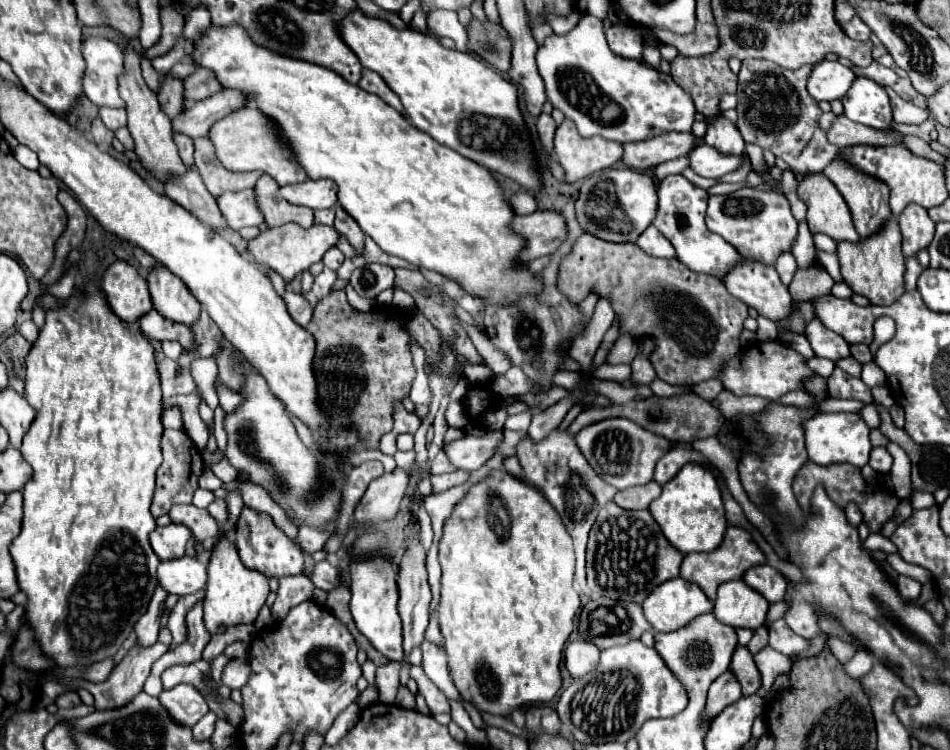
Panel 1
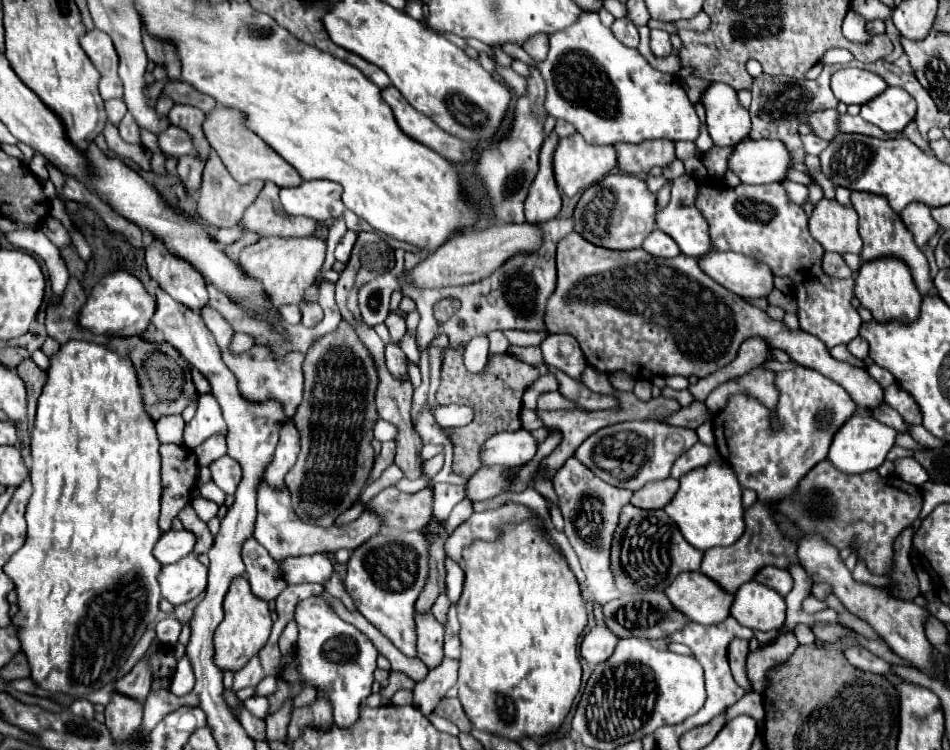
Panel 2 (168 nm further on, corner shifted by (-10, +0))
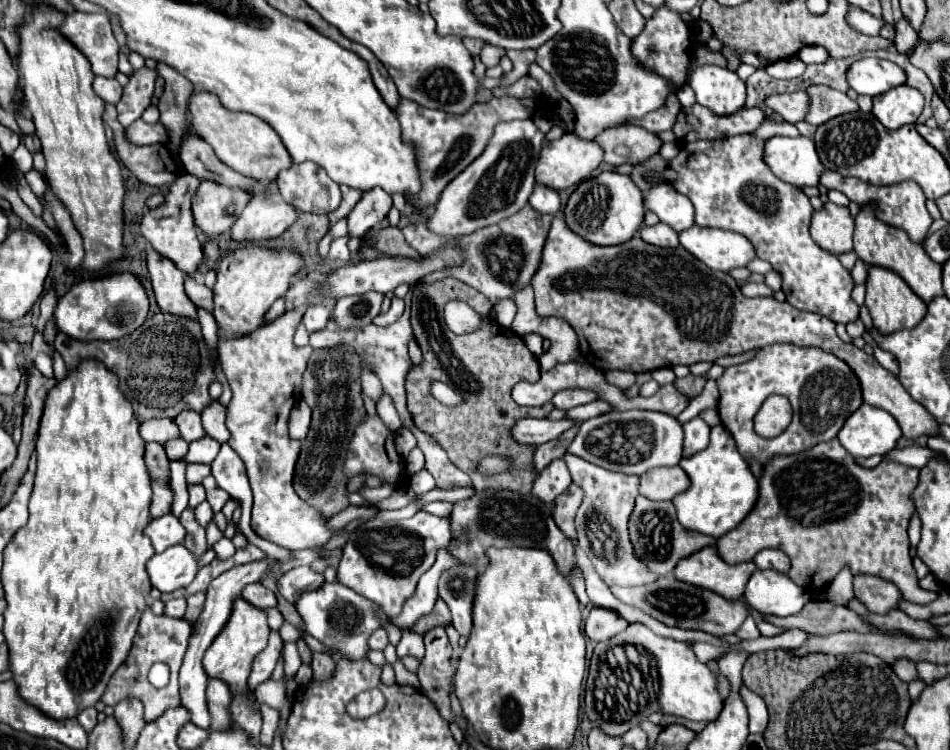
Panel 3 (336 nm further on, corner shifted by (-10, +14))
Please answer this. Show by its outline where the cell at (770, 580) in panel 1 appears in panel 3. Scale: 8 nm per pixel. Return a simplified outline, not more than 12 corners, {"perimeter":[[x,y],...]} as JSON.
{"perimeter":[[764,549],[754,557],[758,569],[790,571],[780,549]]}

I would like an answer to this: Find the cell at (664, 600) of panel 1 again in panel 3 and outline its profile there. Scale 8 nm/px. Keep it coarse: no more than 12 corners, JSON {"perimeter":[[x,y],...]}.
{"perimeter":[[716,547],[678,561],[678,581],[742,597],[754,563],[728,565]]}

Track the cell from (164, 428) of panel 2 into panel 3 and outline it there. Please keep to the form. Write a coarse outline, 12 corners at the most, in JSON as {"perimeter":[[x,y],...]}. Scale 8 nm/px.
{"perimeter":[[152,419],[140,425],[146,441],[166,443],[180,437],[174,419]]}

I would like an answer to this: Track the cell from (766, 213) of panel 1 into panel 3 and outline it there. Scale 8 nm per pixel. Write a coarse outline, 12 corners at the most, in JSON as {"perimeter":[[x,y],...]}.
{"perimeter":[[750,135],[680,145],[646,171],[696,225],[744,235],[786,301],[848,325],[854,279],[810,237],[812,205]]}

